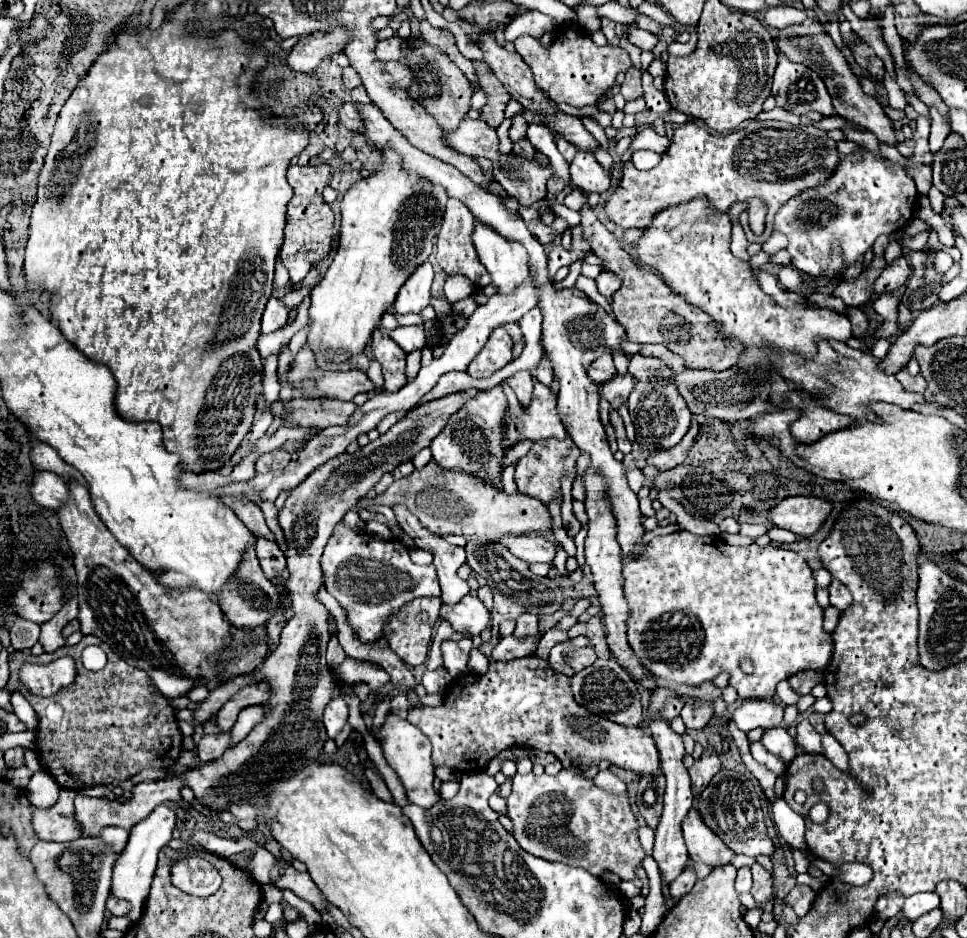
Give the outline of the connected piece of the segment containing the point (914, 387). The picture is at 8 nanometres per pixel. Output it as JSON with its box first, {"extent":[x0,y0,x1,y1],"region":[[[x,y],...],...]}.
{"extent":[896,370,926,392],"region":[[[902,370],[902,372],[898,372],[896,374],[896,378],[900,380],[900,384],[904,386],[904,388],[908,388],[910,392],[924,392],[926,390],[926,380],[918,374],[918,376],[910,376],[906,370]]]}

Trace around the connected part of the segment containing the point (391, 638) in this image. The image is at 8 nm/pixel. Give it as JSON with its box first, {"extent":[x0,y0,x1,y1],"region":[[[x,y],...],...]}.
{"extent":[384,598,440,664],"region":[[[416,598],[400,608],[400,612],[394,612],[392,620],[384,626],[384,638],[404,664],[424,664],[440,606],[440,598]]]}

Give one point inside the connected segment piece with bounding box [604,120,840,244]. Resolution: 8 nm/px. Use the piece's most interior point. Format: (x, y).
(772, 160)

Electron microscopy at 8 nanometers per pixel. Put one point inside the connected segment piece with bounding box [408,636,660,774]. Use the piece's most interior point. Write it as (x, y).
(523, 702)

